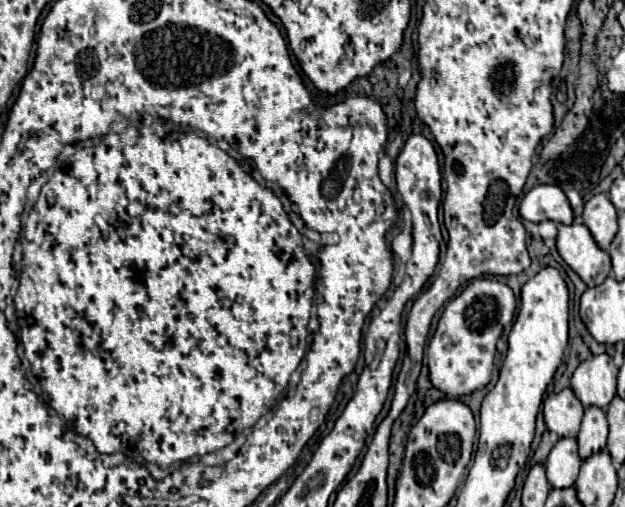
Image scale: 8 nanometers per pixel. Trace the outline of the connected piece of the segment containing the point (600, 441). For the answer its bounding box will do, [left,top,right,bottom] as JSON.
[578,406,608,458]

